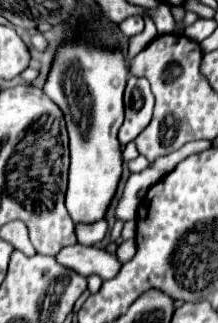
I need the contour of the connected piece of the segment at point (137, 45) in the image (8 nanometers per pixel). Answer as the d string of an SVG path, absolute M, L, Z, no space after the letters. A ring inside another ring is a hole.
M144 16L144 22L146 22L146 30L140 32L138 36L132 36L132 38L128 40L128 58L134 58L136 54L140 54L140 52L158 36L152 18L150 18L150 16Z

